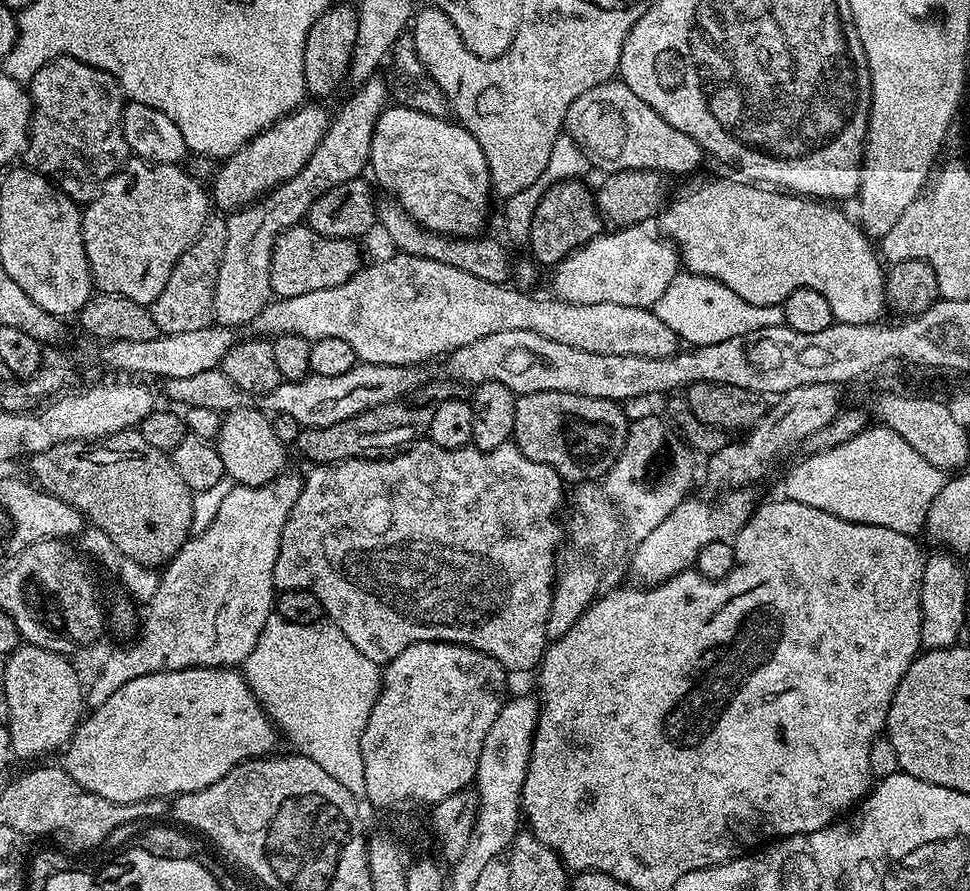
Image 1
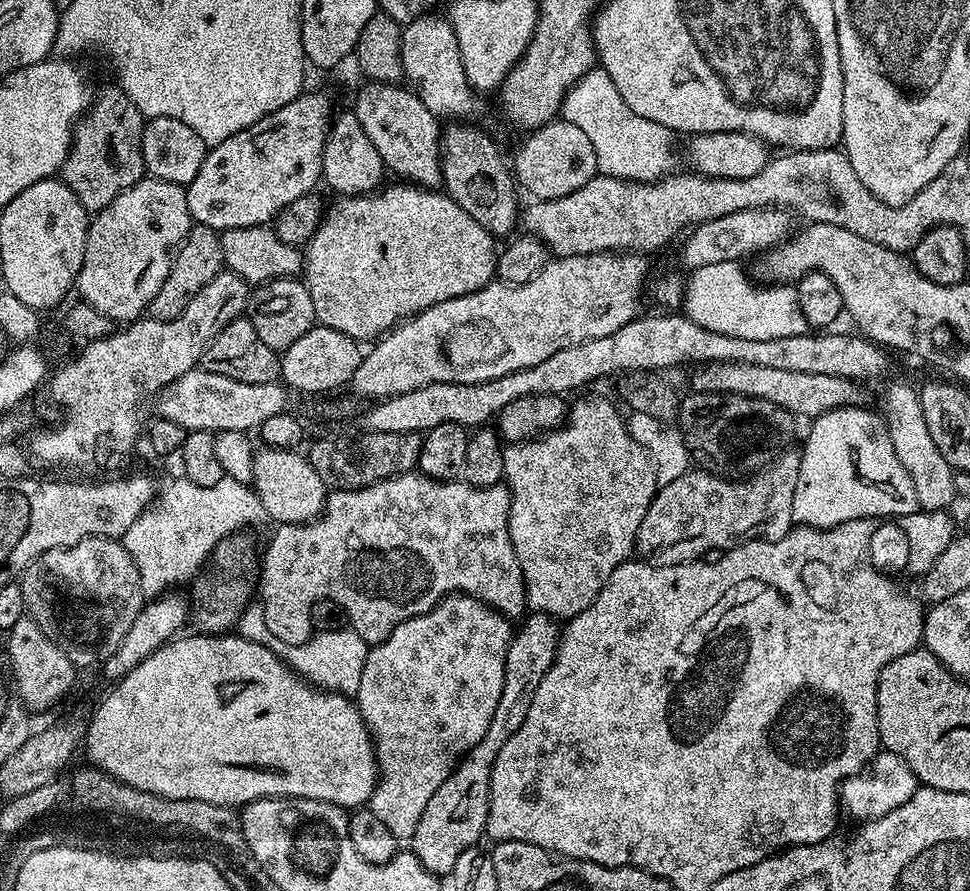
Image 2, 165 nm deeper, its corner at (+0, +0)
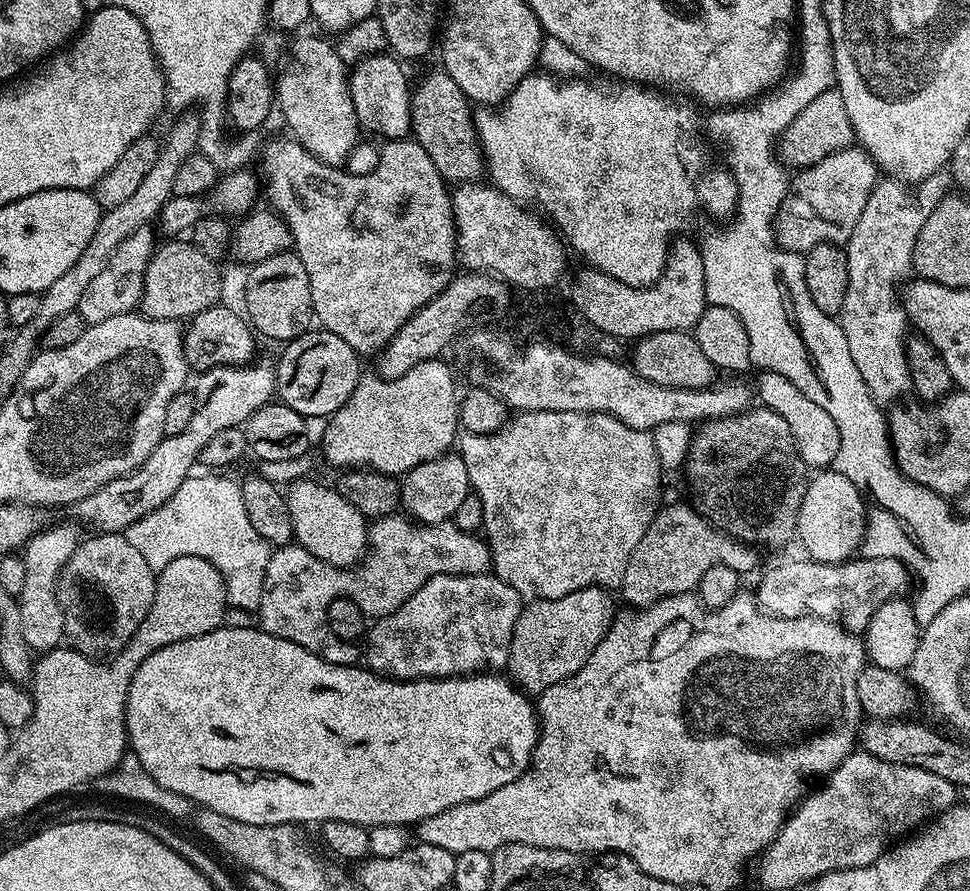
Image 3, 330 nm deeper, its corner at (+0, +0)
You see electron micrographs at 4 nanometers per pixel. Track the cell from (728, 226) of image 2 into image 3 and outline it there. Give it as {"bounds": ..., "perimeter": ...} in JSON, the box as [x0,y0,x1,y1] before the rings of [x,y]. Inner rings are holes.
{"bounds":[774,146,876,254],"perimeter":[[[859,146],[844,148],[838,154],[830,154],[830,158],[822,158],[822,162],[814,166],[797,171],[788,197],[776,213],[774,235],[777,245],[801,254],[807,254],[816,244],[847,245],[873,199],[876,175],[876,161]]]}

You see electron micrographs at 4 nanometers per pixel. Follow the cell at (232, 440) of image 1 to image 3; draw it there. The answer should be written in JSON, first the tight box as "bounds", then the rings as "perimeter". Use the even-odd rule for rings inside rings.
{"bounds":[286,478,369,568],"perimeter":[[[305,478],[287,489],[286,499],[295,543],[314,558],[335,568],[351,568],[364,559],[369,546],[369,521],[340,490],[319,484],[316,478]]]}

